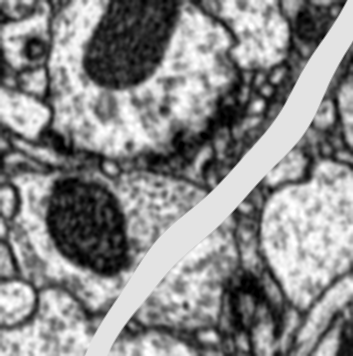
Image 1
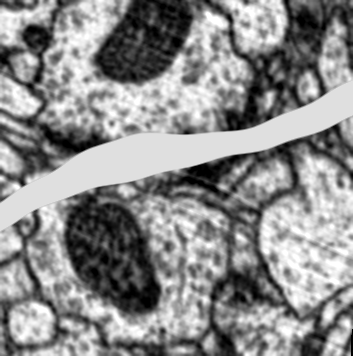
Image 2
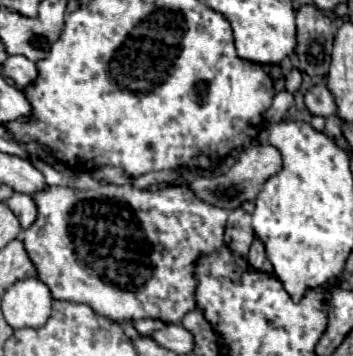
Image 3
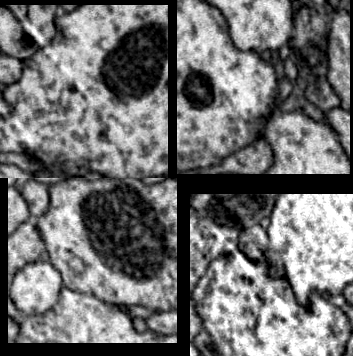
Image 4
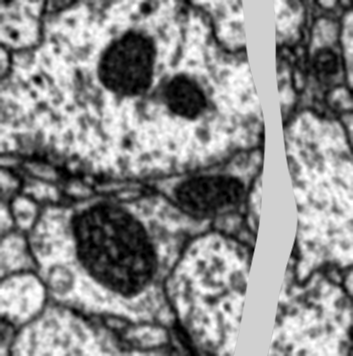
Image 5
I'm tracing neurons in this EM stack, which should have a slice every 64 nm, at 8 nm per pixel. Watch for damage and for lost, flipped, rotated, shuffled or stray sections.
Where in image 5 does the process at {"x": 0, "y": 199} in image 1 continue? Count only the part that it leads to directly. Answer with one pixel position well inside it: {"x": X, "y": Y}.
{"x": 26, "y": 211}

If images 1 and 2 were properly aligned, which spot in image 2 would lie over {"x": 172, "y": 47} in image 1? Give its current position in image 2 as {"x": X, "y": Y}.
{"x": 187, "y": 50}

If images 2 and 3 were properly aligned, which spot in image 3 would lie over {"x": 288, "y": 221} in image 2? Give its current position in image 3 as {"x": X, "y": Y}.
{"x": 280, "y": 202}

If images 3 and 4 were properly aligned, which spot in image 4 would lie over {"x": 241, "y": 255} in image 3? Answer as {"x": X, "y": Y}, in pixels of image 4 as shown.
{"x": 254, "y": 271}

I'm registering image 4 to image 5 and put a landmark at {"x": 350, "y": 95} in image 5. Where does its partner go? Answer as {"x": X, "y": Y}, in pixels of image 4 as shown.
{"x": 340, "y": 91}

